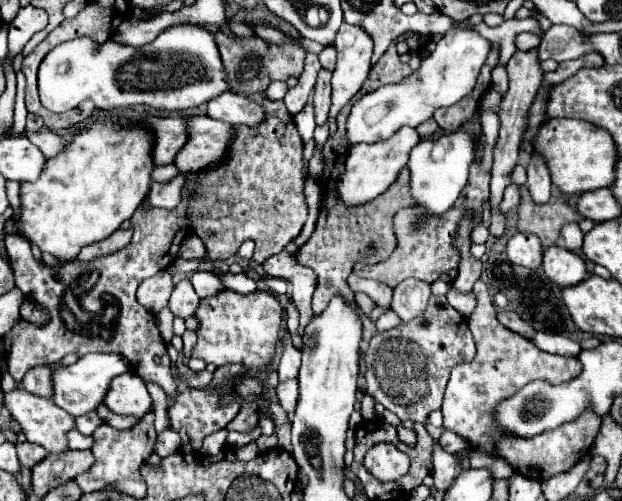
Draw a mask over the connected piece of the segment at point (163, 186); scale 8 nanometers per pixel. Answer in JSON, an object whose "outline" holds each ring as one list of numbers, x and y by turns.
{"outline":[[178,175,170,183,152,183,152,189,150,189,150,195,148,195,148,203,152,207,174,209,176,207,176,191,182,189,184,181,186,181,186,177]]}

